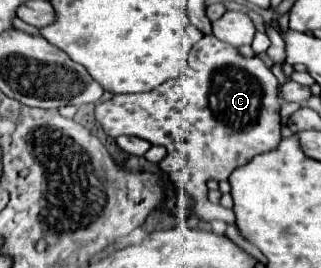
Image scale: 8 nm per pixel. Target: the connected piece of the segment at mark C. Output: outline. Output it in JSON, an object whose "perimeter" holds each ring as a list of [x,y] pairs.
{"perimeter":[[[205,35],[193,45],[189,53],[189,71],[171,81],[165,81],[151,93],[119,95],[105,103],[95,105],[95,119],[101,123],[103,131],[111,137],[135,135],[151,145],[163,145],[167,157],[159,163],[161,172],[171,177],[177,191],[183,190],[195,205],[195,213],[203,221],[225,221],[235,225],[235,213],[225,207],[217,207],[207,201],[207,181],[209,179],[229,179],[231,171],[239,165],[249,163],[255,155],[273,151],[281,143],[281,117],[279,117],[279,83],[269,67],[259,57],[243,57],[235,47],[219,41],[215,35]]]}

